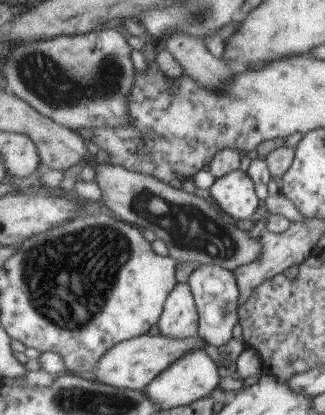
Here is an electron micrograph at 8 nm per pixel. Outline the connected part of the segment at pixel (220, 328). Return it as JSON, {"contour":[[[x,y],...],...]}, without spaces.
{"contour":[[[205,264],[190,273],[188,282],[196,297],[197,308],[200,312],[199,336],[217,348],[229,344],[233,338],[233,328],[237,326],[237,322],[240,322],[238,308],[241,306],[241,293],[235,274],[224,265]]]}

